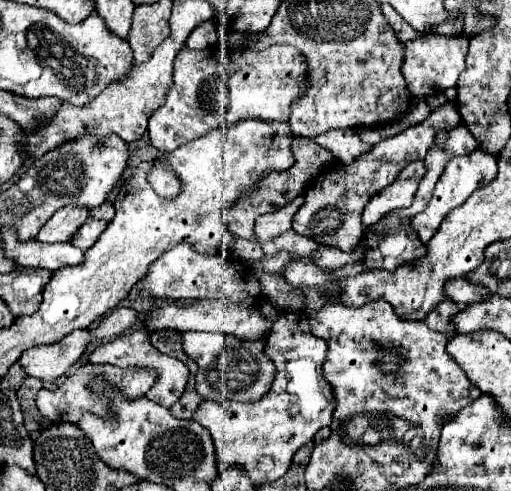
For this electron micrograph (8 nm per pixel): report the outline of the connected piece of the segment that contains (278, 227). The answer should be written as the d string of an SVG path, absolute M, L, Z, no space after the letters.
M304 196L294 198L292 202L288 202L288 206L282 206L280 210L276 210L272 214L262 214L254 226L254 234L256 234L258 242L264 244L264 242L272 240L274 236L282 234L284 230L290 230L292 216L302 206L302 202L304 202Z

